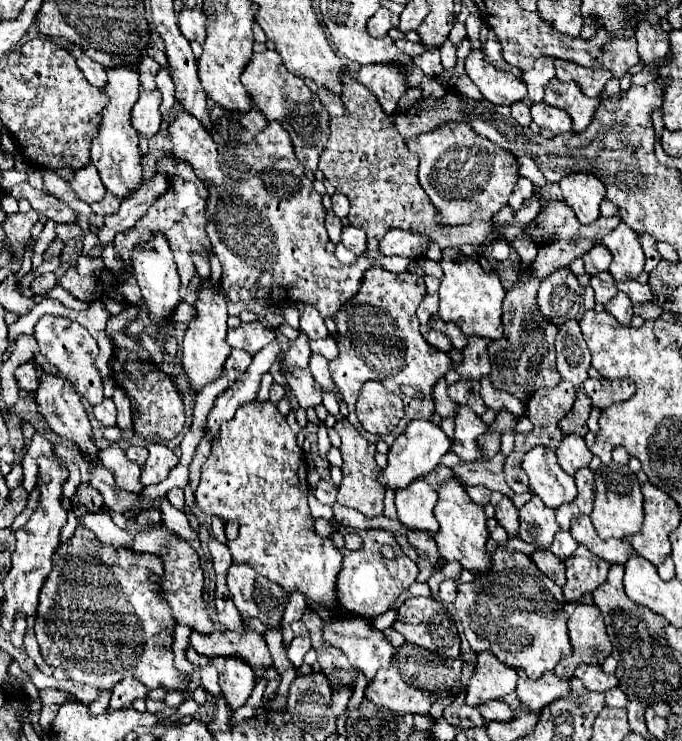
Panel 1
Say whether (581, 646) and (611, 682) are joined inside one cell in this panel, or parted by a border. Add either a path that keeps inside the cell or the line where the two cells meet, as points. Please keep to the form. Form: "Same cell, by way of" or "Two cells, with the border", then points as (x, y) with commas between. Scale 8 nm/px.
Two cells, with the border (574, 677), (574, 672), (576, 671), (576, 668), (580, 666), (580, 664), (601, 665)

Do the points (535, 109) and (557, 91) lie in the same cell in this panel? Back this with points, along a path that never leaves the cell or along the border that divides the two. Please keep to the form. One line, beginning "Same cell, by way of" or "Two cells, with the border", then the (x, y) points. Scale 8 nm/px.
Two cells, with the border (543, 101), (550, 106), (565, 110), (573, 120), (573, 131)

